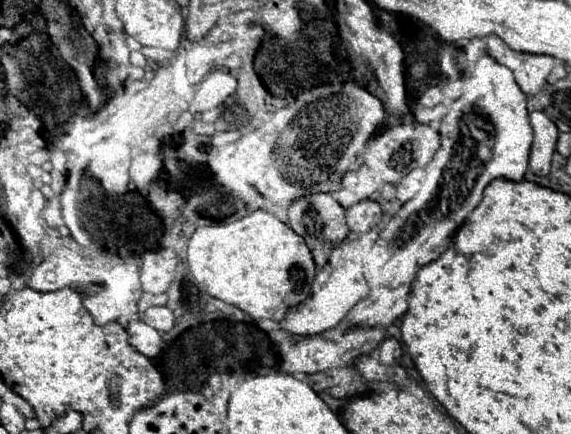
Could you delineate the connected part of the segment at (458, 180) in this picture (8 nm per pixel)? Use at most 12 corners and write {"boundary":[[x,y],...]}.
{"boundary":[[482,56],[450,102],[426,186],[370,252],[348,328],[404,316],[496,178],[528,174],[512,70]]}

